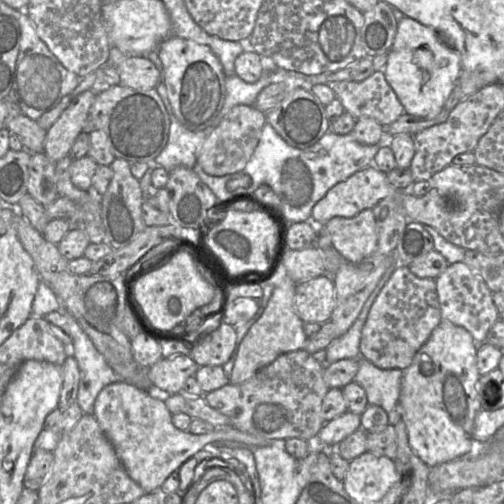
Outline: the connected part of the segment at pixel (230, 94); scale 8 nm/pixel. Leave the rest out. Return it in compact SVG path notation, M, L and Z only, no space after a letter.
M263 69L260 78L254 83L245 82L237 75L226 76L226 98L221 109L221 117L228 114L236 105L253 106L260 91L269 84L269 72L265 69Z

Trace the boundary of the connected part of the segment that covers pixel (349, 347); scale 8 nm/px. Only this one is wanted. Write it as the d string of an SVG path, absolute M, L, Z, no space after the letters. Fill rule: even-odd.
M375 288L371 295L368 297L364 303L361 312L359 313L357 319L349 328L349 330L335 338L325 349L315 354L312 354L319 362L322 364L331 364L335 361L341 359L356 359L360 356L360 338L363 325L367 319L369 310L375 301L376 297L380 293L381 288Z

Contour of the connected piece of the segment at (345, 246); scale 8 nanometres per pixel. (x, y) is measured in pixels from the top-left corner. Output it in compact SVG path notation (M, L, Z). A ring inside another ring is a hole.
M372 209L354 217L334 217L324 225L333 248L350 263L358 263L376 251L377 231Z

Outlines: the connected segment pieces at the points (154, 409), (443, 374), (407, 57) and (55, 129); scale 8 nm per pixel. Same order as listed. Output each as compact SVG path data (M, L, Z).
M119 380L106 385L97 395L92 414L112 444L116 455L128 475L145 492L156 492L167 477L196 452L207 448L254 448L283 443L285 440L268 440L239 431L234 426L213 428L205 434L193 434L176 428L171 412L167 409L164 396L149 392Z
M441 320L428 340L421 346L411 365L403 370L400 409L405 423L409 444L417 456L430 468L472 454L474 419L481 410L477 382L480 374L476 365L478 344L463 327Z
M406 15L397 22L395 39L388 52L383 73L405 113L424 119L436 117L455 87L461 72L460 55L443 44L433 28Z
M91 89L80 93L47 130L43 152L51 161L56 163L70 154L75 139L90 117L95 97L96 92Z

